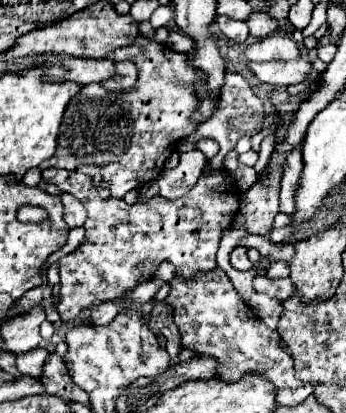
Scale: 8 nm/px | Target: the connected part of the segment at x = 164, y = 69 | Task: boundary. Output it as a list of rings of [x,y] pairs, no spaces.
[[[143,35],[133,45],[109,53],[109,57],[131,59],[139,73],[137,83],[125,93],[81,89],[65,111],[57,153],[53,153],[49,163],[89,177],[99,175],[111,197],[123,199],[127,191],[155,181],[167,157],[177,149],[177,143],[197,131],[199,123],[191,117],[201,103],[197,89],[205,85],[205,73],[195,69],[187,55],[171,51],[167,45],[159,45]]]

